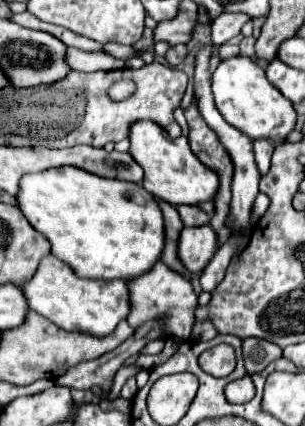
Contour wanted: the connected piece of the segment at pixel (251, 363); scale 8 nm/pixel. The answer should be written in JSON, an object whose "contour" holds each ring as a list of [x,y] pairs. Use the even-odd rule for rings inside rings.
{"contour":[[[249,337],[243,341],[243,359],[245,359],[245,367],[249,373],[265,369],[271,361],[279,357],[281,357],[281,347],[269,341],[261,341],[255,337]]]}

